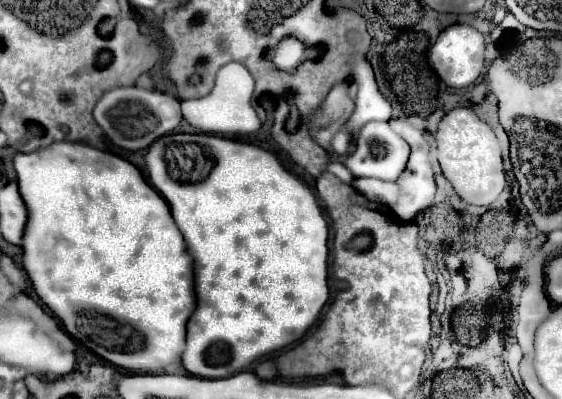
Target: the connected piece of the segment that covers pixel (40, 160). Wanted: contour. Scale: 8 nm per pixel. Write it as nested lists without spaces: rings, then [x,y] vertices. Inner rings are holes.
[[[56,141],[32,153],[16,153],[18,189],[28,209],[22,265],[36,295],[92,353],[124,369],[162,369],[184,351],[186,321],[194,303],[194,273],[168,203],[126,159],[88,143]]]

